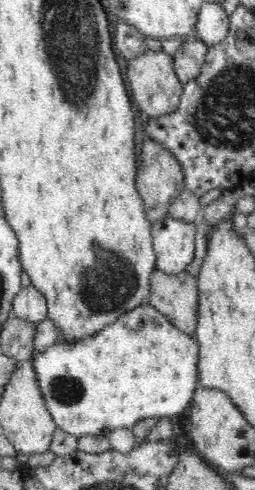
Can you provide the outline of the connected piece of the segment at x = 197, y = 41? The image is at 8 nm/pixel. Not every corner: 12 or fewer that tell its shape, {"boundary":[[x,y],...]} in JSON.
{"boundary":[[187,35],[174,54],[185,83],[205,64],[209,44]]}

